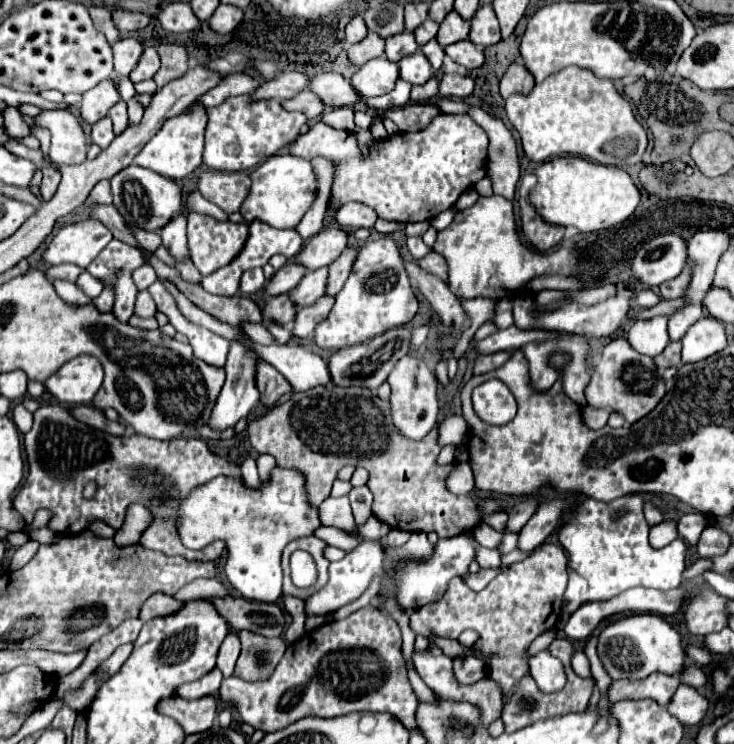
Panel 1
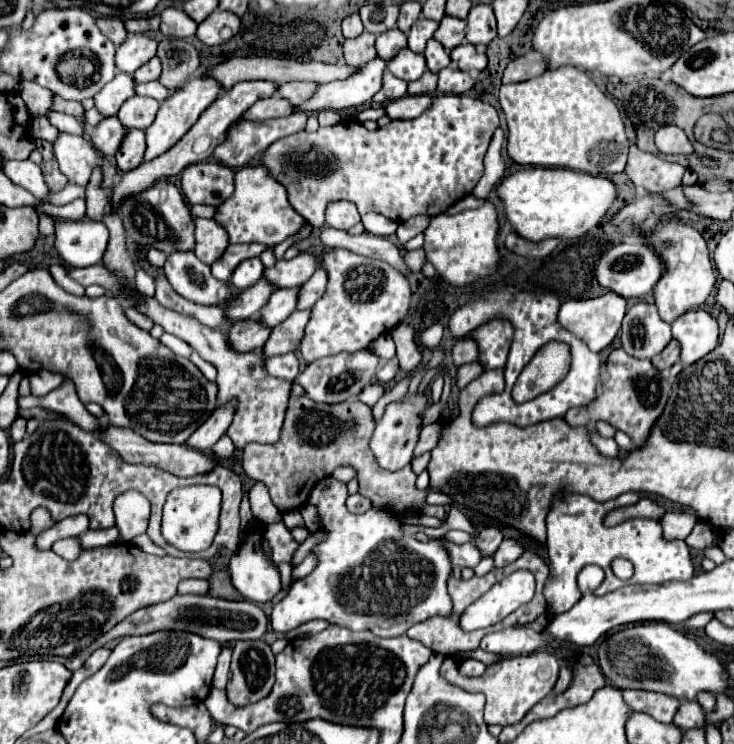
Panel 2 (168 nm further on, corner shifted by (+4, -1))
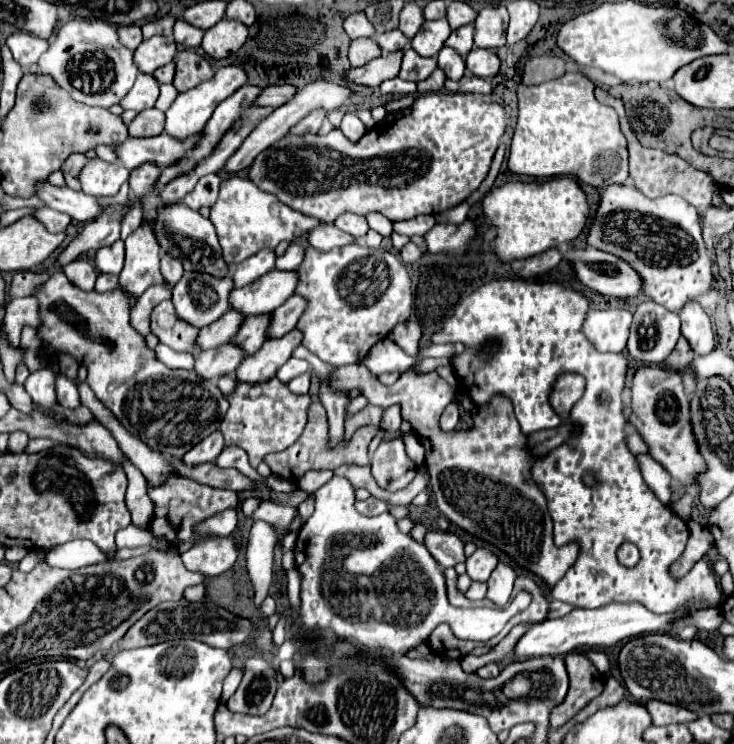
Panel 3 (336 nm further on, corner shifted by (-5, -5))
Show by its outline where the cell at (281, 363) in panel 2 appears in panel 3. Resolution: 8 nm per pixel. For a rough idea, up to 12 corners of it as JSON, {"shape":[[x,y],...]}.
{"shape":[[293,359],[279,367],[277,379],[289,379],[305,373],[309,363]]}

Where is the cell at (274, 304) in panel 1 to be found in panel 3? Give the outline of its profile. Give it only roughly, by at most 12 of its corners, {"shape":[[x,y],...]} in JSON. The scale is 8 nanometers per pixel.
{"shape":[[225,343],[195,357],[201,379],[231,375],[245,353]]}

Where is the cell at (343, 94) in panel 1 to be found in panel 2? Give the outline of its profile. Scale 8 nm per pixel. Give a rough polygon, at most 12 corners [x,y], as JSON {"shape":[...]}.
{"shape":[[294,81],[278,85],[278,93],[302,105],[316,91],[318,83]]}

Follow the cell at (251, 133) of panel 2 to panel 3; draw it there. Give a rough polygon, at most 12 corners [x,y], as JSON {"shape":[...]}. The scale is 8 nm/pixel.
{"shape":[[315,109],[291,127],[293,135],[317,133],[327,111]]}

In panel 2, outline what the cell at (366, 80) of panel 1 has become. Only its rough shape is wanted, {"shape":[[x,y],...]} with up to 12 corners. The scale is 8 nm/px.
{"shape":[[376,57],[348,79],[326,83],[300,111],[348,109],[382,89]]}

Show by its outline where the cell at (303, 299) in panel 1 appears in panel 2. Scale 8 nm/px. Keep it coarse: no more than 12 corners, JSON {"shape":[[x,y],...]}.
{"shape":[[300,287],[276,289],[260,319],[278,325],[298,305]]}

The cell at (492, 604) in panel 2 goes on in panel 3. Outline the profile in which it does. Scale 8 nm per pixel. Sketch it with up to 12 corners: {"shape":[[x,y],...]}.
{"shape":[[333,477],[299,529],[303,625],[407,655],[531,603],[449,605],[443,569]]}

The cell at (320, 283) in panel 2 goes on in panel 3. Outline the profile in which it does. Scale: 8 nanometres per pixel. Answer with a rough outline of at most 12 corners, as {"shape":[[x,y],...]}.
{"shape":[[289,297],[269,319],[267,339],[279,339],[303,313],[303,297]]}

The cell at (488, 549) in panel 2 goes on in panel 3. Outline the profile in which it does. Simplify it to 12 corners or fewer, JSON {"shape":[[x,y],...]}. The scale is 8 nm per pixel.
{"shape":[[477,549],[467,559],[471,581],[485,583],[497,567],[489,549]]}

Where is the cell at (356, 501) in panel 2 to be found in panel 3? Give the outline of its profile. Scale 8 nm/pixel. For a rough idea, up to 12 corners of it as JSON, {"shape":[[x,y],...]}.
{"shape":[[369,497],[357,501],[355,507],[363,515],[379,515],[389,503]]}

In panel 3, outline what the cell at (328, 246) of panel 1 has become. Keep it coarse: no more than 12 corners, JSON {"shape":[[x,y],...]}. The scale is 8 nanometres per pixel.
{"shape":[[265,273],[233,287],[229,309],[265,315],[293,295],[297,273]]}

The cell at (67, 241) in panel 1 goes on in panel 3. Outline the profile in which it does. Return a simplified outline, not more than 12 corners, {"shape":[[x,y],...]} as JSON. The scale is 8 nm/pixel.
{"shape":[[123,241],[101,247],[95,265],[101,273],[121,273]]}

